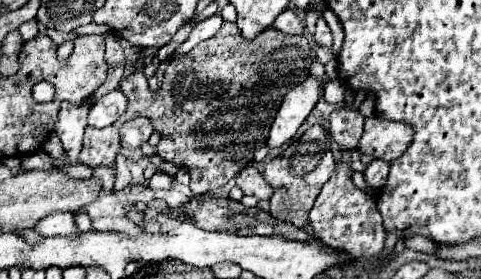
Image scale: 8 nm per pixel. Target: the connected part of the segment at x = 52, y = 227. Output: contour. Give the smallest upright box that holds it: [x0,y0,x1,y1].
[35,212,83,238]

